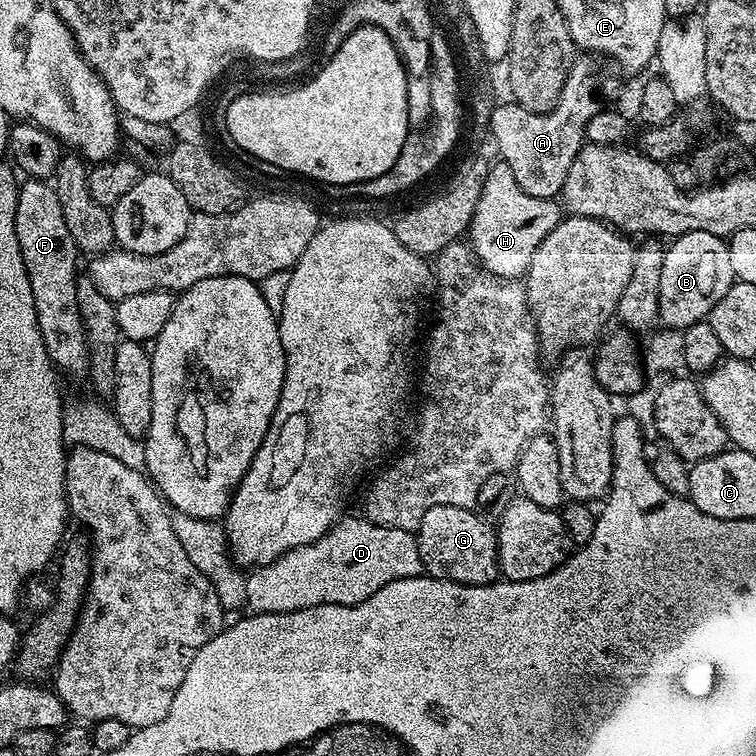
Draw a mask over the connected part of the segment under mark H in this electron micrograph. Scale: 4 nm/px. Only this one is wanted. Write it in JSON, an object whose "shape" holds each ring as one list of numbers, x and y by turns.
{"shape":[[497,159,485,175,469,218,469,249,476,262,493,276,521,277,528,269,532,252,561,218,562,208,555,199,540,199,520,190,510,166]]}

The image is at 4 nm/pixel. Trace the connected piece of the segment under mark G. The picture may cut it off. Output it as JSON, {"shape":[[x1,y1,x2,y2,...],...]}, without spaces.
{"shape":[[430,506,422,514,419,528,415,529,416,545,420,561,424,563,424,572,437,576,440,580,453,580,459,584,491,584,497,579,496,533,491,523,487,524,472,508,458,506]]}

